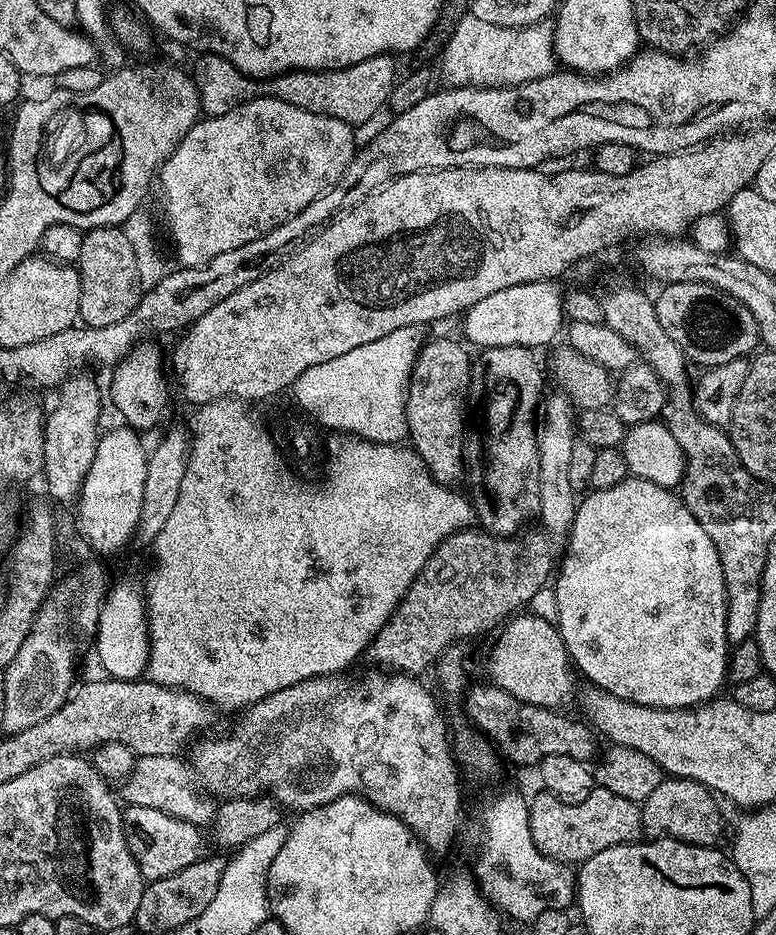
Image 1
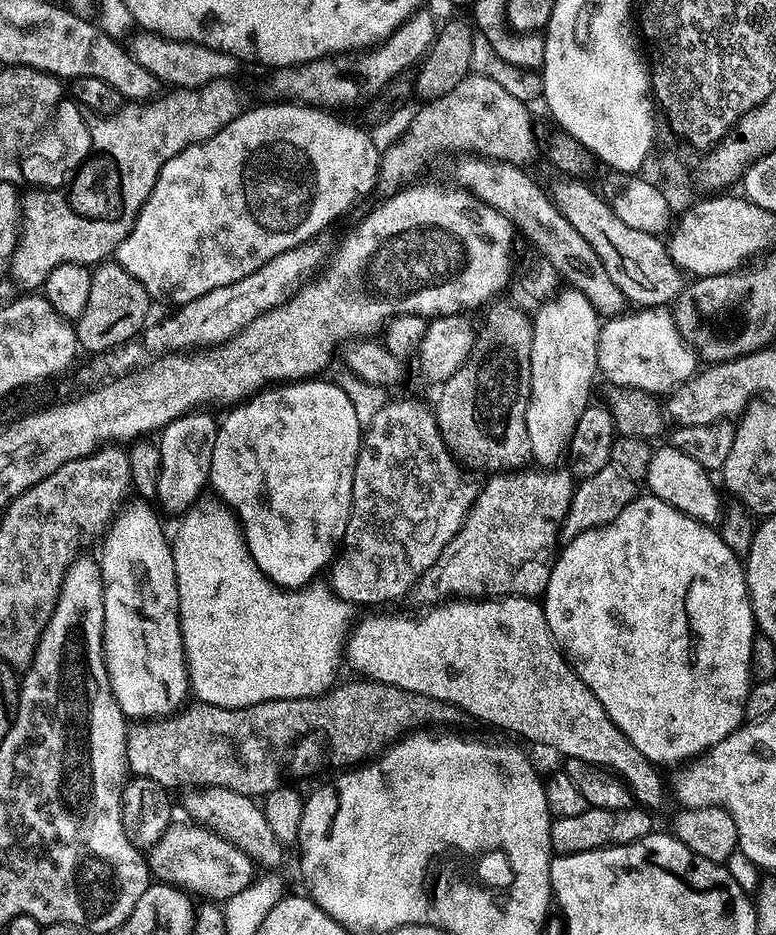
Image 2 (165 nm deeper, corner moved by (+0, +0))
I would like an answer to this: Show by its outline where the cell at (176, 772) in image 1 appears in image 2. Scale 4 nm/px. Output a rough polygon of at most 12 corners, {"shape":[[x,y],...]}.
{"shape":[[196,786],[187,819],[236,844],[261,869],[283,845],[253,797]]}

